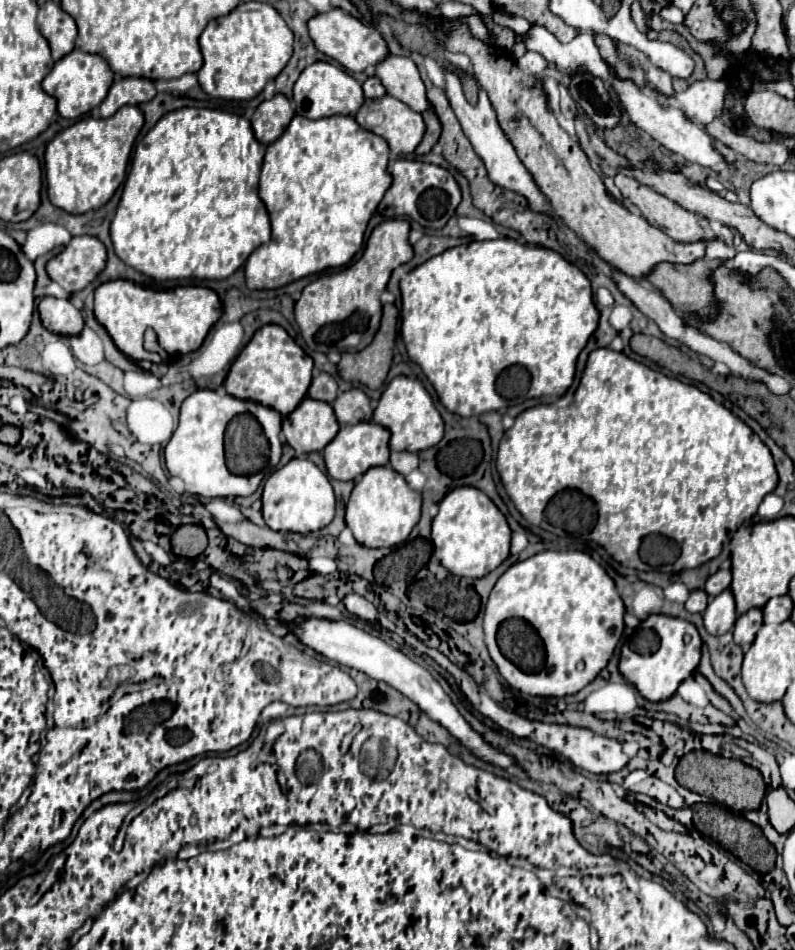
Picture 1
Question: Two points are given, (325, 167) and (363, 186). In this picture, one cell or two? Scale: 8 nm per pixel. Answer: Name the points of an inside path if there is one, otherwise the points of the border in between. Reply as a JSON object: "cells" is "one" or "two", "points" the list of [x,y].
{"cells":"one","points":[[344,176]]}

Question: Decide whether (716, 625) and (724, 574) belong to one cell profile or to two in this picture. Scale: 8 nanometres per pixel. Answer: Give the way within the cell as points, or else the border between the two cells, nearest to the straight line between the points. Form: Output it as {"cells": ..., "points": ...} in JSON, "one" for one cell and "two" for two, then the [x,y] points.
{"cells":"two","points":[[708,600],[713,600],[717,595],[719,595],[719,593],[722,593],[725,589],[730,588]]}

